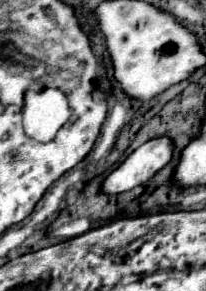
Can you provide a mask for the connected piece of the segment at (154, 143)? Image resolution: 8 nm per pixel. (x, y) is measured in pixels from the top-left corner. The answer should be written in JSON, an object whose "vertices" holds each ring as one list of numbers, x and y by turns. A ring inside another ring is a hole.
{"vertices":[[157,137,143,143,103,181,103,193,123,193,149,181,171,161,173,149,171,137]]}

